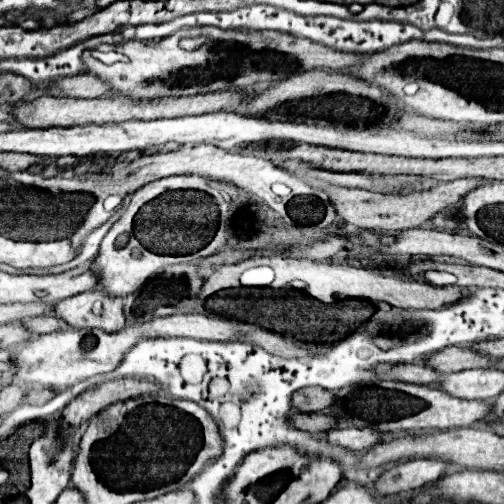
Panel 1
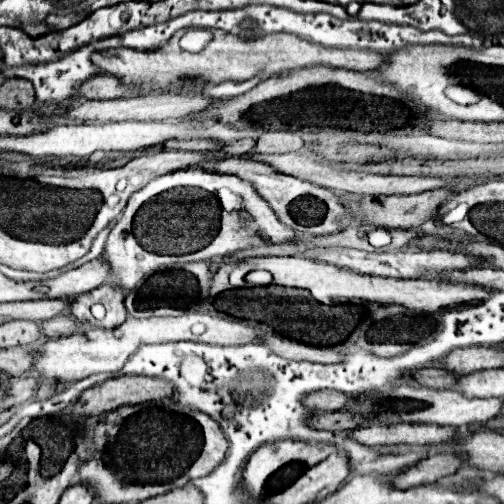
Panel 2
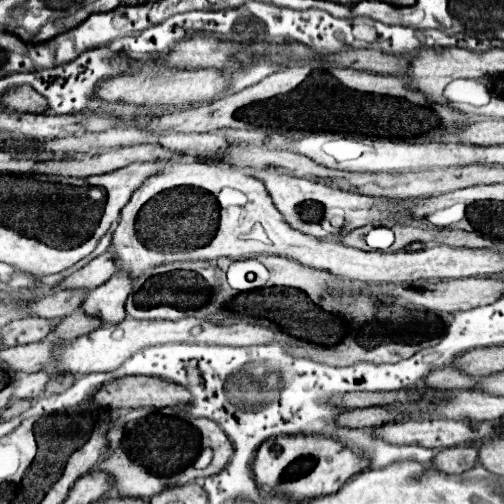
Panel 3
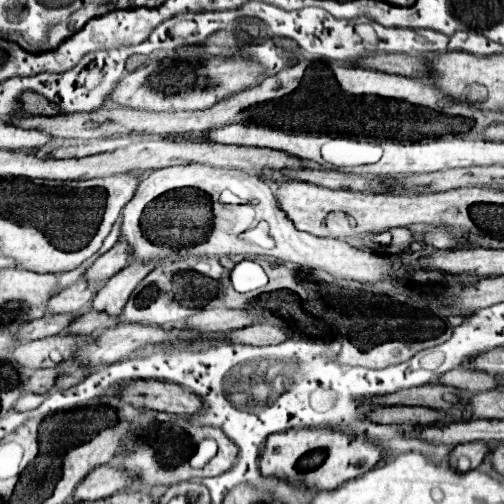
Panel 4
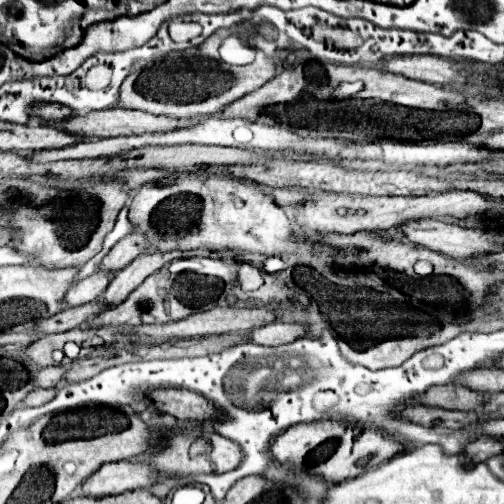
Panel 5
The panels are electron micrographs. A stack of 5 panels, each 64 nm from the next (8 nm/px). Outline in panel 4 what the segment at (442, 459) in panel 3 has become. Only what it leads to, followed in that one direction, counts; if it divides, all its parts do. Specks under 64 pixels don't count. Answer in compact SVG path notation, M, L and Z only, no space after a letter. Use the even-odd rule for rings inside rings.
M468 442L468 444L458 444L454 450L452 450L452 456L450 456L450 464L454 468L458 468L460 460L462 458L468 458L468 470L474 470L480 466L480 462L490 456L492 452L492 444L488 442Z

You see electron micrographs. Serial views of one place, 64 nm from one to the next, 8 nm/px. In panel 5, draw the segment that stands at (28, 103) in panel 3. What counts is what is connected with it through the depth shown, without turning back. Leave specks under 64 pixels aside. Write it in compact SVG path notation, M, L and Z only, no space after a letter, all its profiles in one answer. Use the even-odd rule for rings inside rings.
M38 104L34 108L34 112L36 112L36 116L40 116L46 122L64 122L70 116L74 116L74 112L70 108L60 106L60 104Z

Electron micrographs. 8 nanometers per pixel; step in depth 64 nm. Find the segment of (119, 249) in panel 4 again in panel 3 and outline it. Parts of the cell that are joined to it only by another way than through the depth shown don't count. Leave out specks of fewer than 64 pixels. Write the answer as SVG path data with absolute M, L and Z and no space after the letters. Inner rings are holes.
M106 250L92 262L88 262L82 270L74 272L70 278L66 278L62 284L56 286L56 290L66 290L66 288L80 288L80 290L92 290L96 286L102 286L106 280L110 280L116 274L116 254Z

